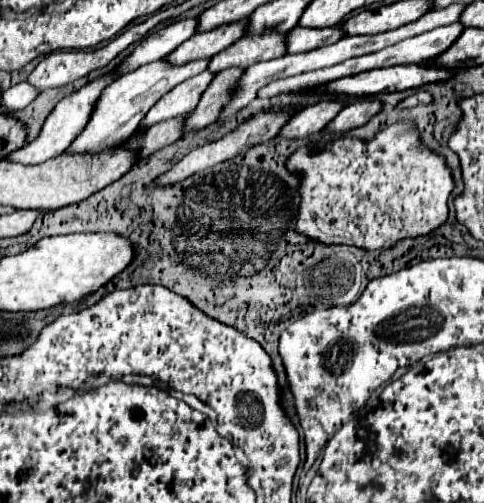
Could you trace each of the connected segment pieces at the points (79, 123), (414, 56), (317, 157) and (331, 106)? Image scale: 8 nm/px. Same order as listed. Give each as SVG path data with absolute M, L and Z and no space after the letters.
M112 70L112 72L104 74L104 76L100 76L100 78L92 80L92 82L88 82L88 84L82 86L80 90L68 94L64 100L60 100L60 102L56 104L56 108L52 110L52 114L46 118L40 136L38 136L34 142L26 144L24 150L20 148L18 152L14 152L14 154L10 156L10 160L22 162L22 164L42 164L42 162L46 162L48 158L54 158L54 156L62 154L62 152L80 136L80 130L84 130L84 126L88 124L88 118L92 116L96 98L98 98L98 96L102 94L102 90L108 88L116 78L118 78L118 74L116 74L116 70Z
M456 22L456 24L448 24L448 26L442 26L442 28L436 28L436 30L430 30L430 32L424 32L420 36L412 36L404 42L398 42L396 46L388 46L384 50L378 50L374 54L366 54L366 56L358 56L358 58L350 58L346 62L340 62L336 66L330 66L330 68L322 68L322 70L314 70L314 72L304 72L304 74L298 74L298 76L292 76L292 78L280 78L276 82L270 82L266 88L260 88L258 90L258 98L272 98L280 92L288 92L288 90L300 90L300 88L308 88L308 86L318 86L318 84L324 84L324 82L332 82L336 78L344 78L348 74L360 74L364 70L376 70L380 66L398 66L398 64L422 64L422 62L432 62L434 58L438 58L442 52L446 52L456 40L458 36L462 34L464 30L464 24L462 22Z
M396 122L382 128L370 140L340 136L324 146L302 146L286 160L286 170L300 174L300 204L294 232L326 246L348 244L362 250L392 248L404 238L428 236L448 220L448 198L454 190L452 170L444 156L420 140L416 122Z
M322 100L322 102L316 102L312 106L306 106L282 128L280 136L306 138L308 134L318 132L328 122L332 122L332 118L336 118L336 114L342 108L344 108L344 102L340 102L340 100Z

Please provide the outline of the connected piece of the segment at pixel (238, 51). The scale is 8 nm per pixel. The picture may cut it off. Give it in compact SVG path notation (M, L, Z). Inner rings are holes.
M268 32L268 34L252 34L242 36L232 46L224 48L220 54L216 54L208 66L210 72L220 72L232 66L248 68L262 60L272 60L278 56L284 56L284 34L286 32Z

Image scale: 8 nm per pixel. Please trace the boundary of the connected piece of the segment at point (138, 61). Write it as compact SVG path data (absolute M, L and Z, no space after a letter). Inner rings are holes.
M180 18L164 28L160 28L160 32L152 32L148 34L136 48L134 52L122 60L118 74L126 74L136 70L138 66L152 62L156 58L164 58L168 56L172 50L176 50L184 40L188 40L190 36L196 34L196 26L198 26L198 18Z

